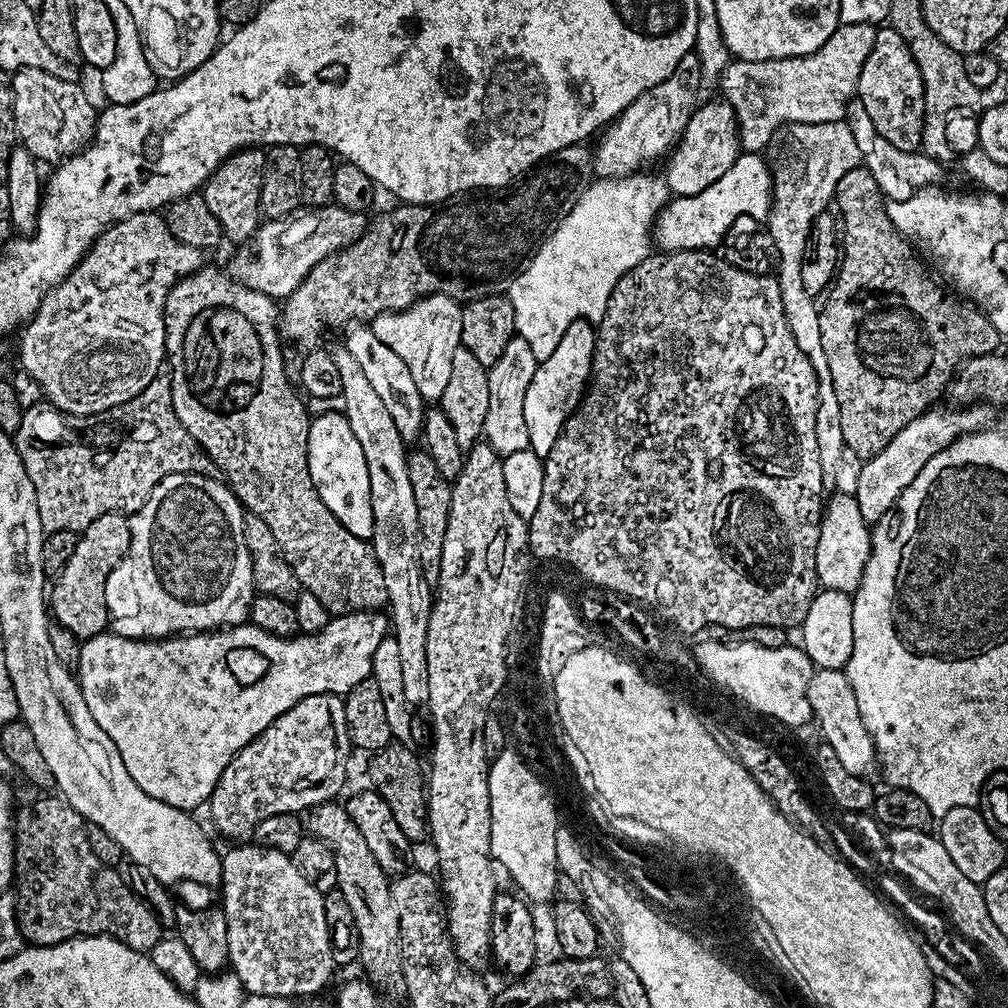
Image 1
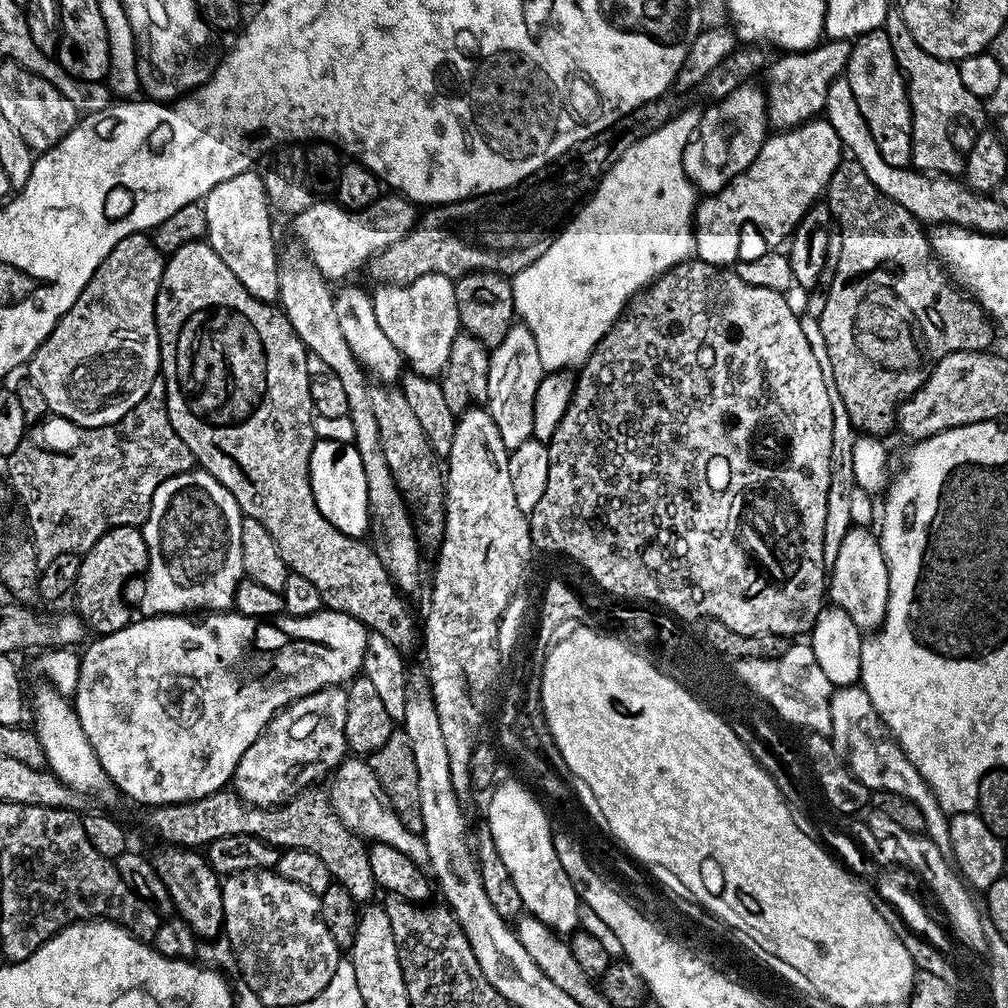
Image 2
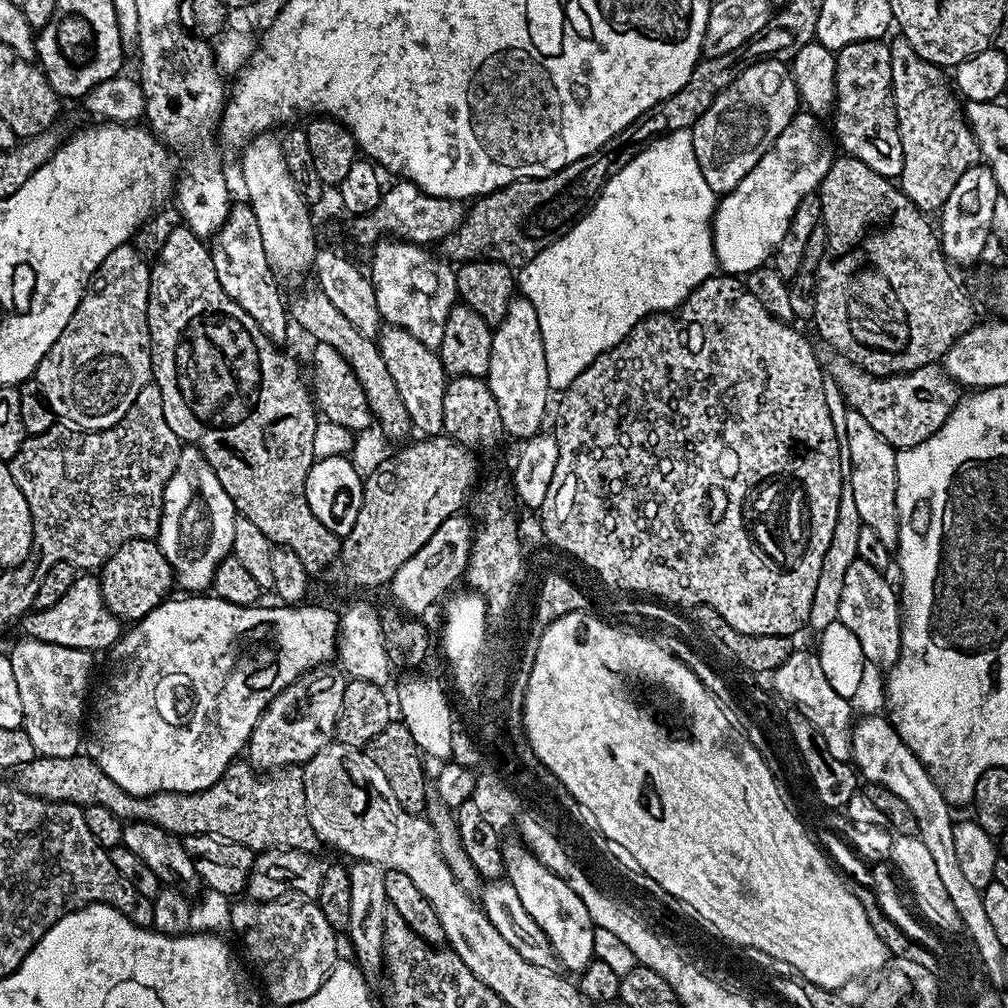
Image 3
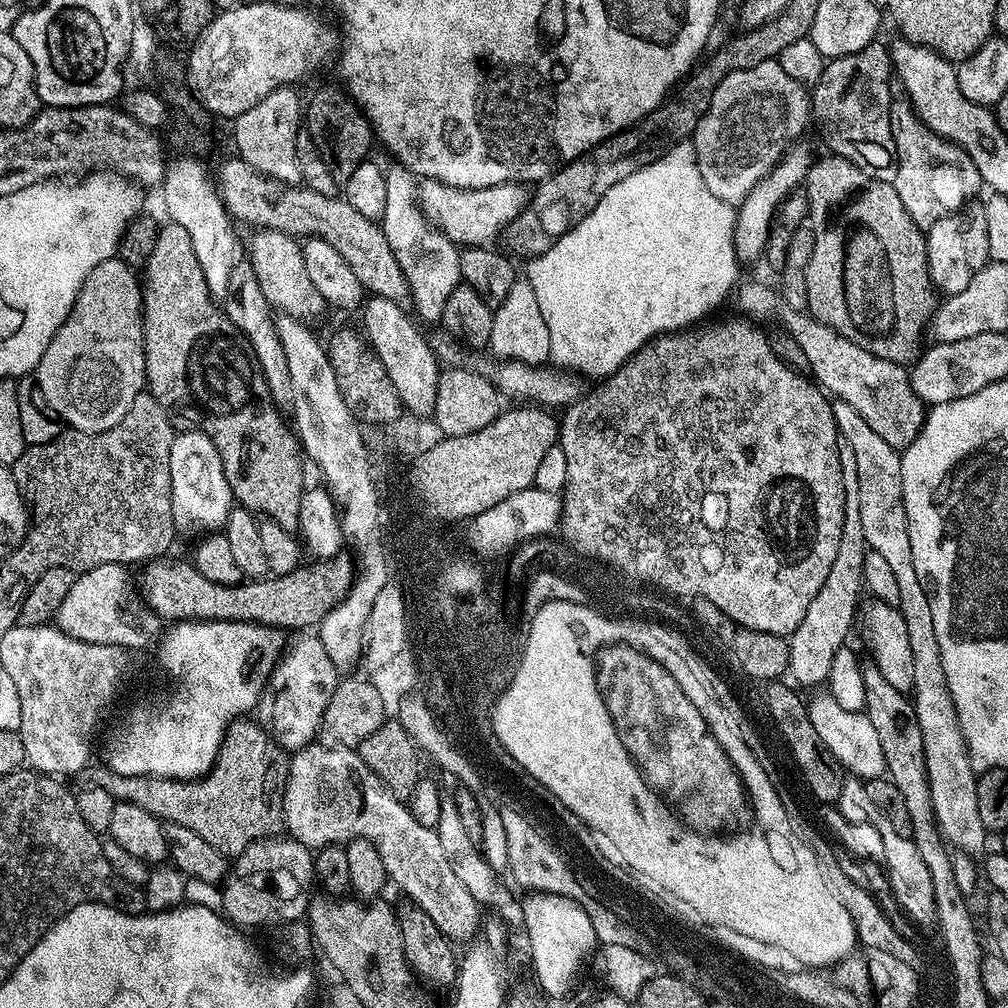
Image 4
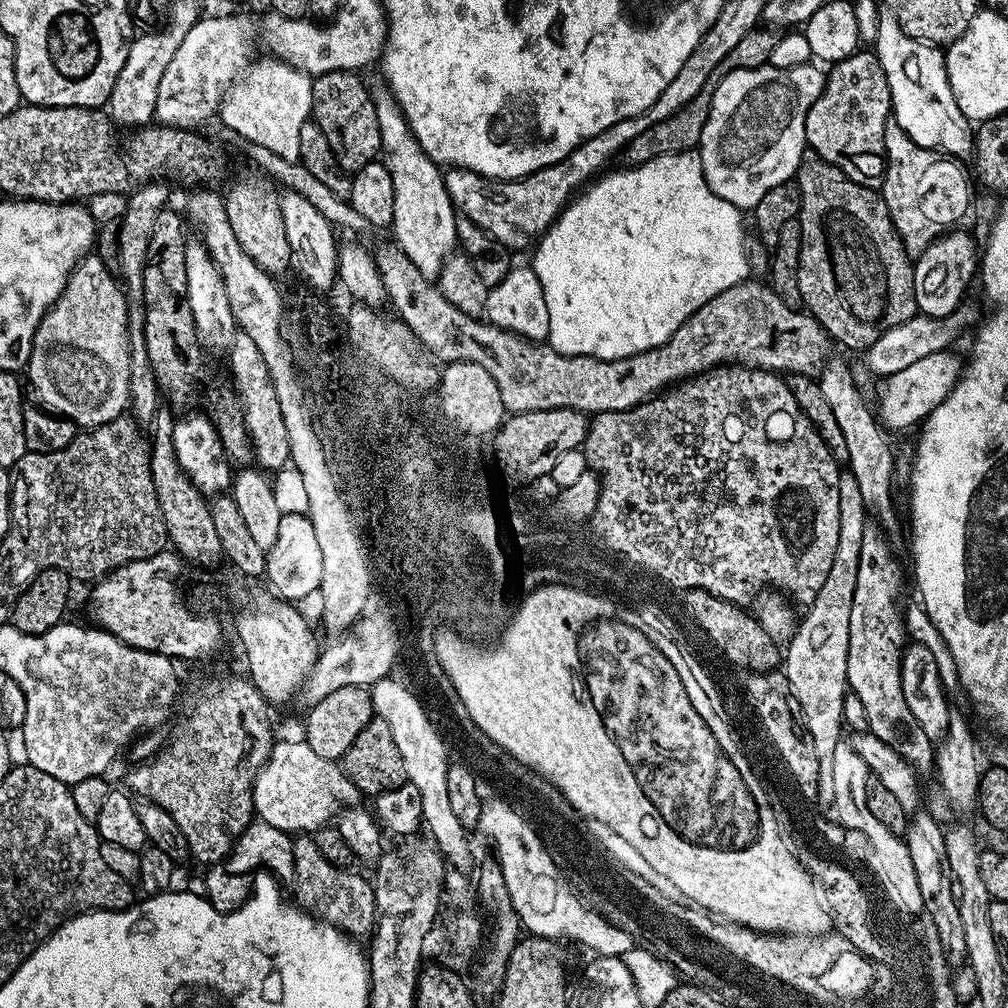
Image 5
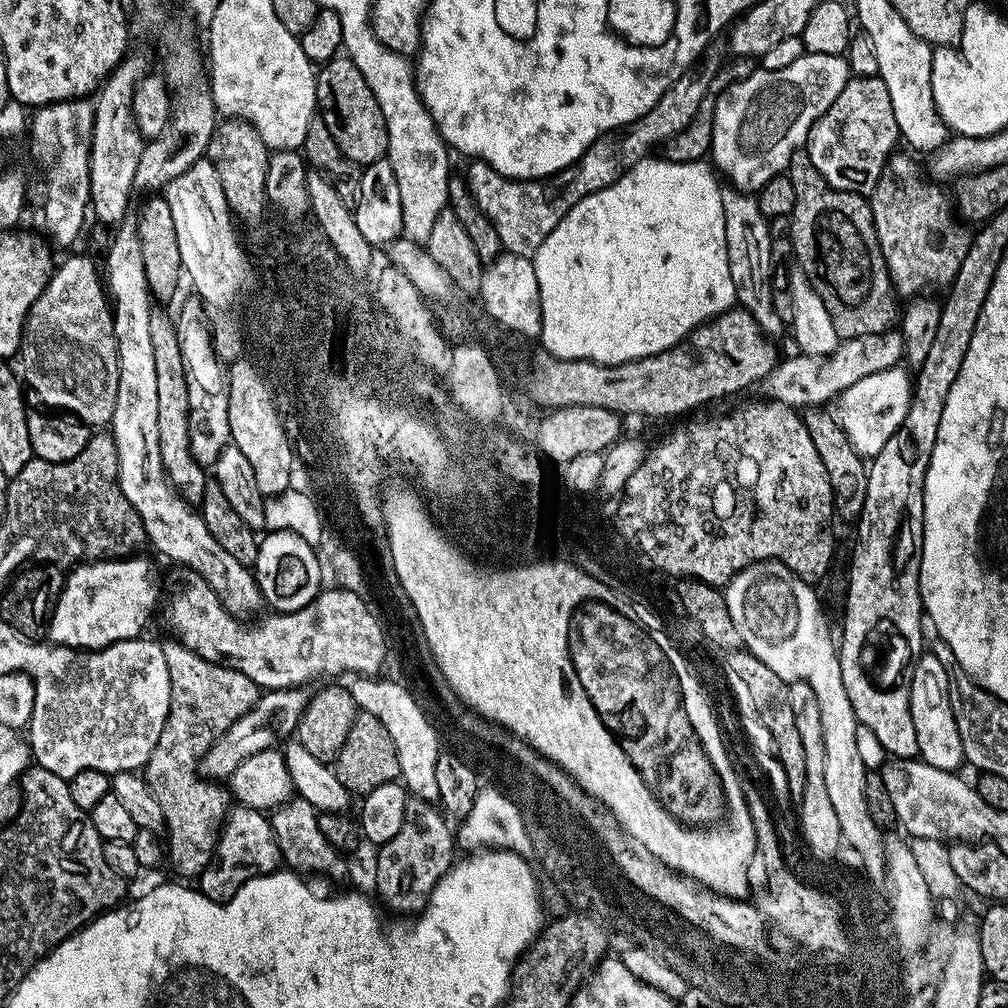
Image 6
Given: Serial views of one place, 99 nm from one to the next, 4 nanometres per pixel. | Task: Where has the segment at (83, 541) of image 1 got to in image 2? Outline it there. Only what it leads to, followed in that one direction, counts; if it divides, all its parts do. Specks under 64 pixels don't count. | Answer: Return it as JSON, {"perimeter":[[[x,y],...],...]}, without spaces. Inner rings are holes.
{"perimeter":[[[127,524],[112,528],[90,550],[80,556],[78,578],[74,589],[76,605],[74,611],[96,636],[114,634],[122,630],[133,619],[129,601],[124,599],[124,585],[137,579],[148,568],[148,547],[143,531]]]}

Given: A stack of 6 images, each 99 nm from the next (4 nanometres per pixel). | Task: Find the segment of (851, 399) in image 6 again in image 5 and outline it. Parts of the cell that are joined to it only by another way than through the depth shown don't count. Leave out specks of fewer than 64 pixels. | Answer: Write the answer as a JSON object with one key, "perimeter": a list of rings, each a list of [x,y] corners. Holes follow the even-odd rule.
{"perimeter":[[[945,350],[930,354],[922,358],[922,362],[914,362],[914,366],[906,366],[906,370],[898,370],[898,374],[887,377],[885,384],[888,385],[880,392],[880,412],[878,408],[878,416],[885,429],[919,425],[952,393],[952,388],[962,375],[962,360],[960,364],[954,353]]]}

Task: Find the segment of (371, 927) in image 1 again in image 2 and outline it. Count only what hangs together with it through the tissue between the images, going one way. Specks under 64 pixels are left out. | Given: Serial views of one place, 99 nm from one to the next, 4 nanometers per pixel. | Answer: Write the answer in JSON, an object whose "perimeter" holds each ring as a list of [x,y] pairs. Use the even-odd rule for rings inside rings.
{"perimeter":[[[221,790],[185,804],[155,805],[151,809],[152,824],[172,846],[199,849],[230,834],[246,834],[257,836],[277,850],[308,848],[326,862],[326,870],[330,870],[335,883],[345,887],[355,901],[371,901],[378,889],[374,870],[370,870],[369,845],[339,820],[323,795],[308,795],[297,794],[287,804],[275,808],[254,808],[240,799],[235,791]]]}

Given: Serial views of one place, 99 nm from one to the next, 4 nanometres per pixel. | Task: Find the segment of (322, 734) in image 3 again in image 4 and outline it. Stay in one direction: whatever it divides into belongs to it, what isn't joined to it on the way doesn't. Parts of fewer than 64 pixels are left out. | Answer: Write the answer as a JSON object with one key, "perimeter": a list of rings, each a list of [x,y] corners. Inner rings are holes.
{"perimeter":[[[319,635],[301,636],[304,637],[277,660],[268,683],[264,685],[260,703],[254,709],[255,719],[264,733],[285,750],[297,750],[317,739],[322,714],[338,683],[338,669],[323,649]]]}

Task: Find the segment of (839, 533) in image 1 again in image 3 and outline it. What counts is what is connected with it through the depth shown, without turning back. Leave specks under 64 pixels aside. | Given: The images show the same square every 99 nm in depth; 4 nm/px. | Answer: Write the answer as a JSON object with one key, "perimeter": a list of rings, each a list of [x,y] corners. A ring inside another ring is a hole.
{"perimeter":[[[857,558],[850,570],[846,570],[846,582],[842,585],[842,602],[838,602],[838,620],[858,638],[862,654],[869,665],[877,664],[883,670],[891,669],[900,657],[900,625],[902,604],[898,592],[888,585],[887,575]]]}

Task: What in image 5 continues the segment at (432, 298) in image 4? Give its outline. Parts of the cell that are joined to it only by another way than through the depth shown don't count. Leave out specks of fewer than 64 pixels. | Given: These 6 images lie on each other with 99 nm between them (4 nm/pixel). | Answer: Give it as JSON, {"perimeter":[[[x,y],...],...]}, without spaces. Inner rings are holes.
{"perimeter":[[[387,91],[372,92],[374,110],[378,114],[380,147],[386,153],[388,173],[394,182],[394,218],[390,232],[396,235],[395,245],[418,266],[418,270],[429,278],[440,275],[440,268],[446,257],[457,247],[456,222],[458,213],[452,207],[452,200],[444,185],[441,165],[432,161],[414,138],[403,112]]]}

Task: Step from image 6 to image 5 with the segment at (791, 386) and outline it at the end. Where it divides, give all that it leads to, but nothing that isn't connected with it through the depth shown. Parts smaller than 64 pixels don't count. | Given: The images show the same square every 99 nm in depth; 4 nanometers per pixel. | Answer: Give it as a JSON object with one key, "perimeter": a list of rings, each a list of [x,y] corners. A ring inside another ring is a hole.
{"perimeter":[[[961,303],[956,311],[941,320],[917,314],[910,317],[906,322],[886,330],[863,353],[869,370],[876,376],[887,378],[898,374],[898,370],[906,370],[906,366],[914,366],[914,362],[922,362],[922,358],[926,358],[930,354],[938,354],[939,352],[951,349],[953,347],[952,343],[956,340],[956,335],[963,328],[970,327],[969,329],[971,329],[977,323],[976,308],[968,303]]]}

